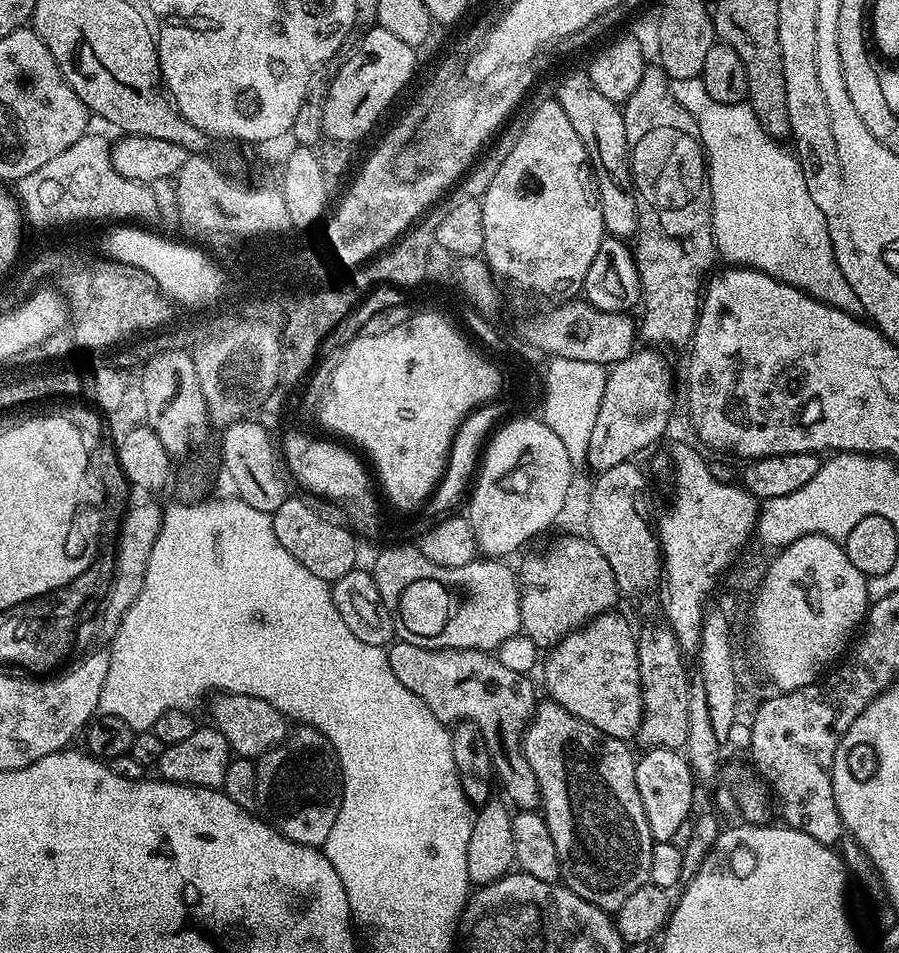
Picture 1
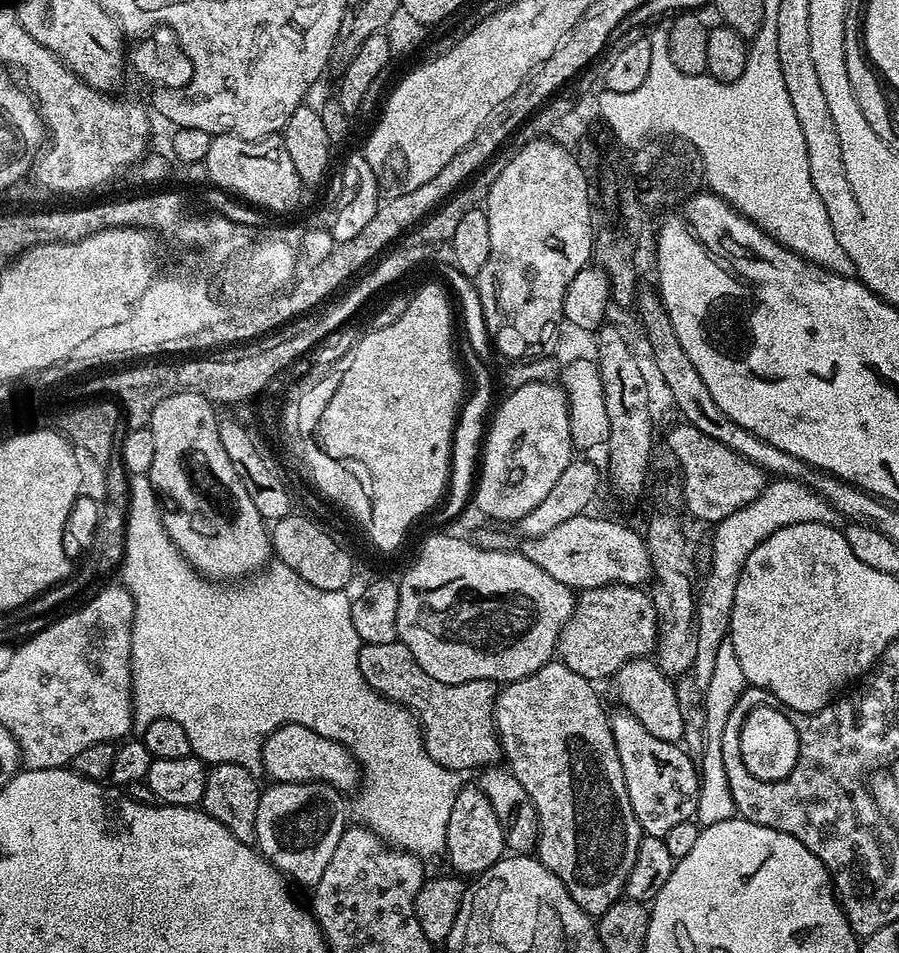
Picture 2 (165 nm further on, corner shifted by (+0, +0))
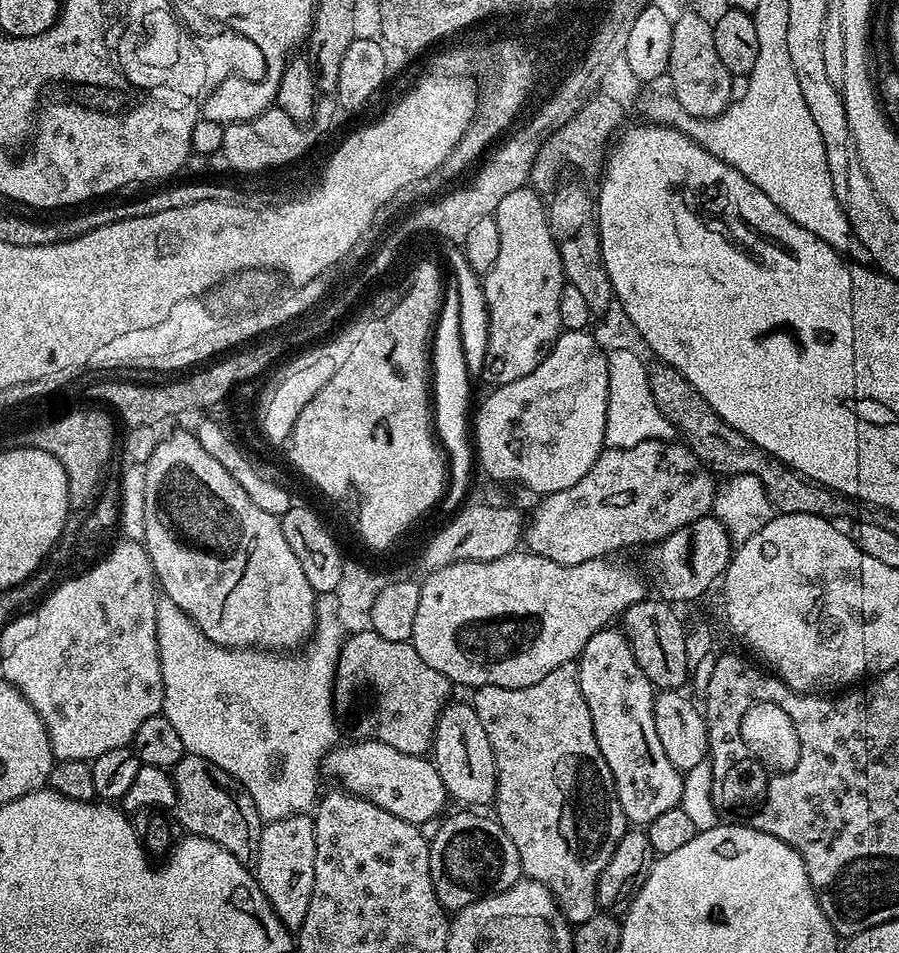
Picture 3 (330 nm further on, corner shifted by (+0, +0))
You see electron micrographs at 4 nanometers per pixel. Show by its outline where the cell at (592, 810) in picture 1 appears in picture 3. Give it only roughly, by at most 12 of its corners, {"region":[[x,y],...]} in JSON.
{"region":[[575,663],[470,697],[495,819],[572,926],[630,828]]}

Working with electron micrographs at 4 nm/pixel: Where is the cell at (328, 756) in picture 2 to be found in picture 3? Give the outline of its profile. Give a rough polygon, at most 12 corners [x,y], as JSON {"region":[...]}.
{"region":[[377,740],[333,747],[322,772],[417,826],[450,797],[431,759]]}

